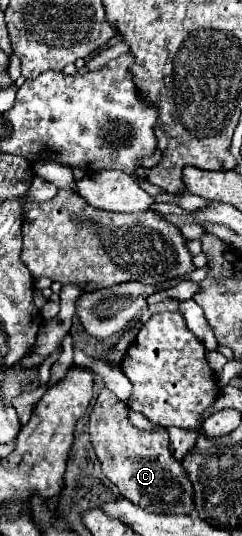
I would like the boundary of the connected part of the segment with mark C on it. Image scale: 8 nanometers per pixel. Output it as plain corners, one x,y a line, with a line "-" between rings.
106,387
90,411
90,441
102,465
102,473
118,487
122,497
150,513
192,513
192,483
186,479
182,463
168,451
168,429
142,431
134,427
128,419
128,407

